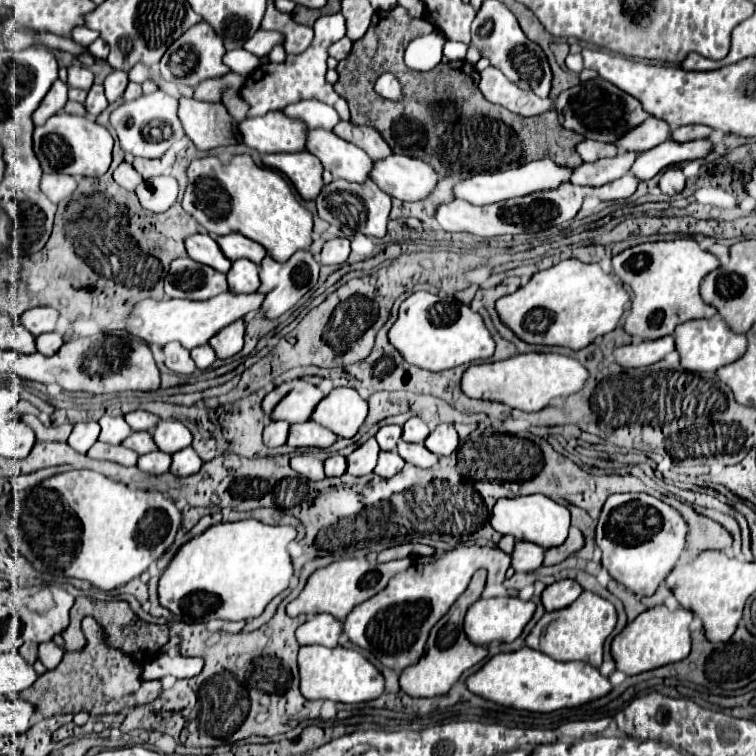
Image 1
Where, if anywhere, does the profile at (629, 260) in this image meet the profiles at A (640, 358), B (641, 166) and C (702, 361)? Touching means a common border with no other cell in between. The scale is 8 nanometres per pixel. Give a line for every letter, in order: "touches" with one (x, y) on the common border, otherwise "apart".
A: touches (657, 338)
B: apart
C: touches (695, 318)

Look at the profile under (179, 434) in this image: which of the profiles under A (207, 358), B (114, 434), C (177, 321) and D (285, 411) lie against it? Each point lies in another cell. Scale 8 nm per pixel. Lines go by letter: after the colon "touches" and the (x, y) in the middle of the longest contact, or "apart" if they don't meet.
A: apart
B: apart
C: apart
D: apart

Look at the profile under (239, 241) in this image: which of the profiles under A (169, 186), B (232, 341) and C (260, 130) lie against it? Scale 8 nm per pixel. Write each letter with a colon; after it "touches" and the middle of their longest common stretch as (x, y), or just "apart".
A: apart
B: apart
C: apart

